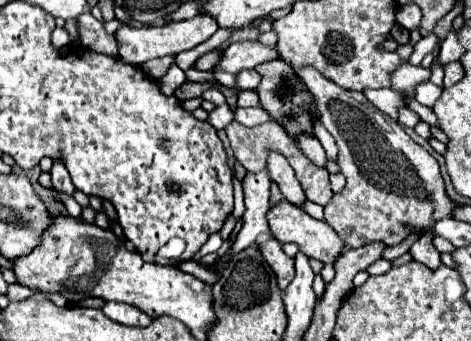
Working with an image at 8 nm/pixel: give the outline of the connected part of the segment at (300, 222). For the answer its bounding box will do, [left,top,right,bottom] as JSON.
[268,201,344,281]

